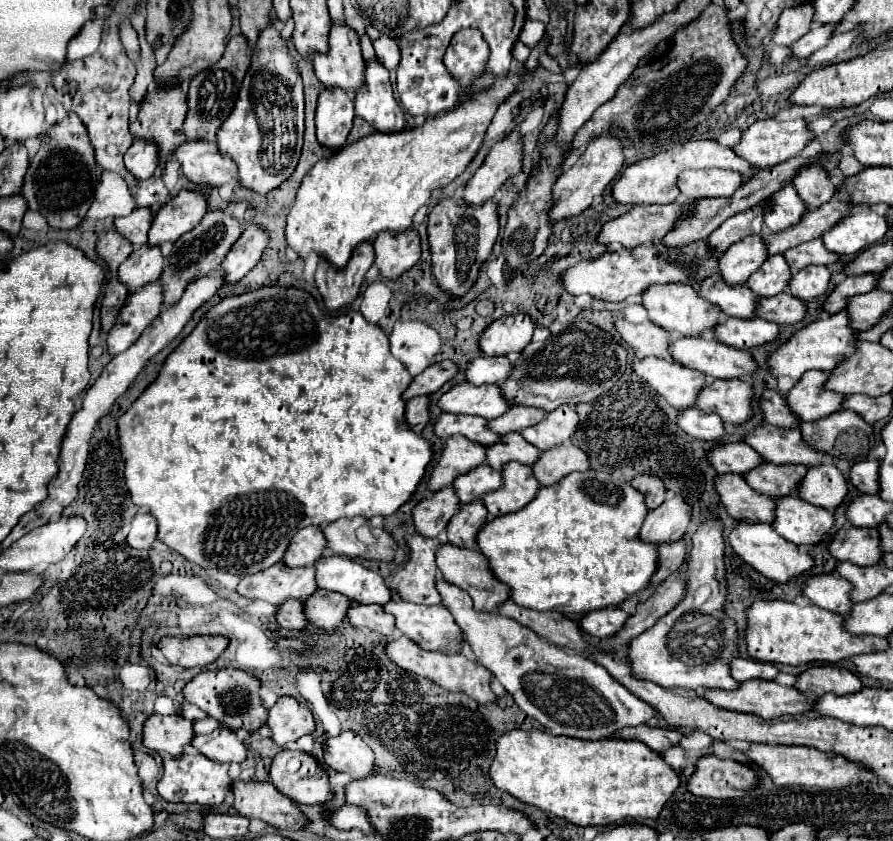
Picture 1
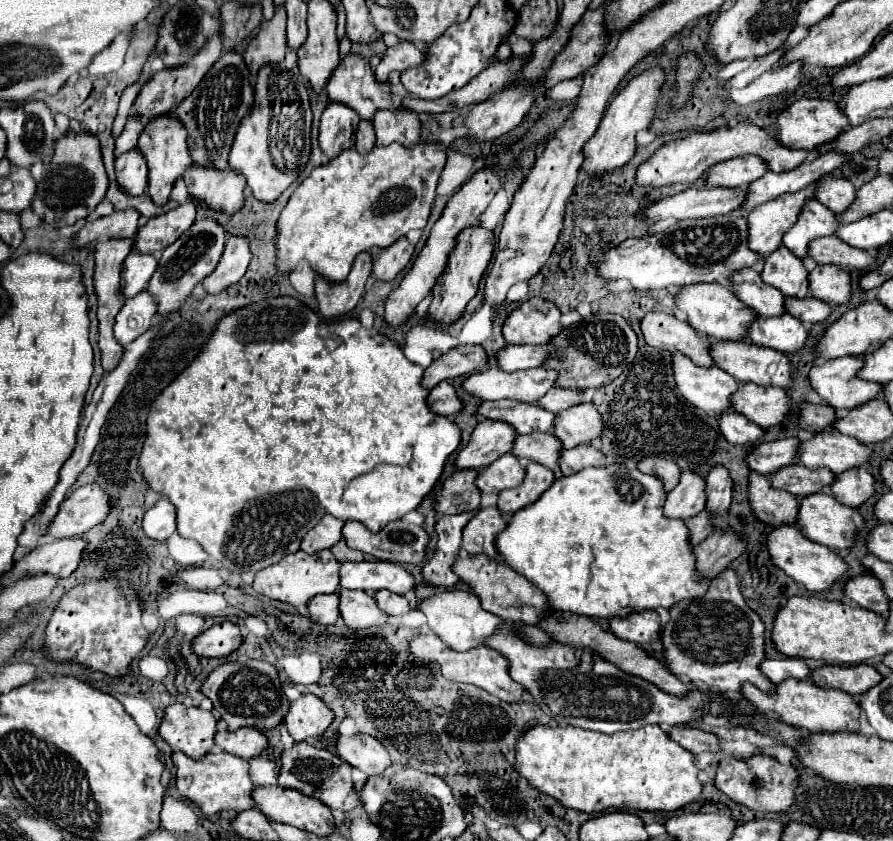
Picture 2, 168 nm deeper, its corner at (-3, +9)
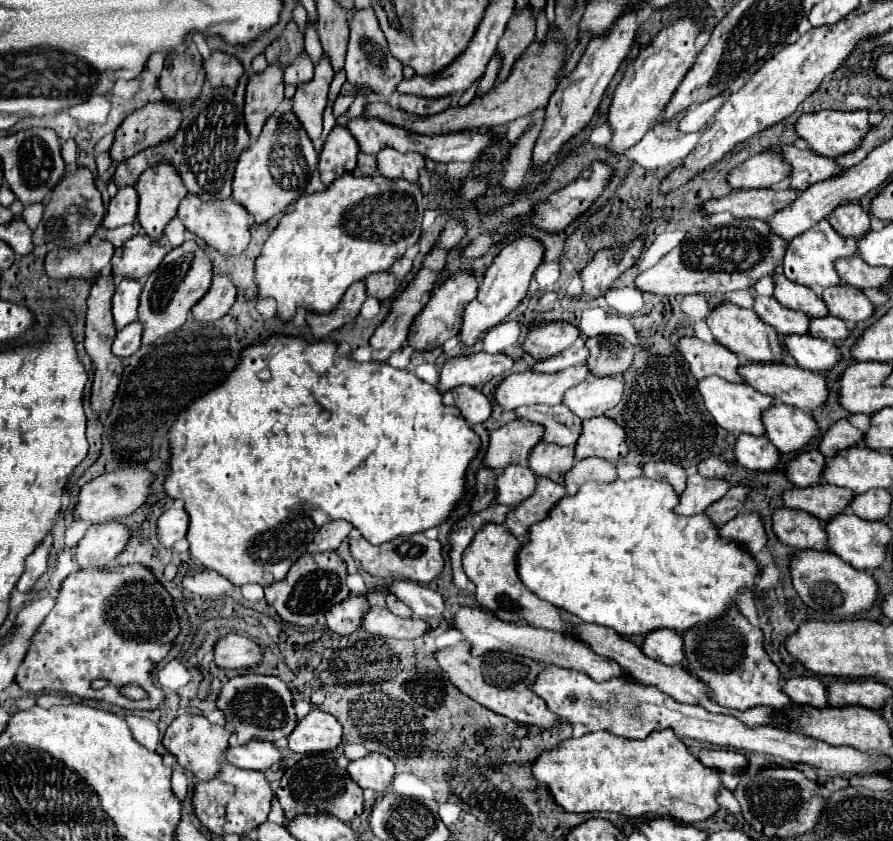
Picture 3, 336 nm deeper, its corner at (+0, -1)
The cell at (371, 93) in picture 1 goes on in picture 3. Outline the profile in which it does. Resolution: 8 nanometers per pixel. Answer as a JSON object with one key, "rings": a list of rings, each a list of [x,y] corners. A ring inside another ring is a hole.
{"rings":[[[385,146],[377,154],[377,170],[385,178],[405,178],[417,182],[419,168],[425,166],[425,158],[417,152],[397,152],[391,146]]]}

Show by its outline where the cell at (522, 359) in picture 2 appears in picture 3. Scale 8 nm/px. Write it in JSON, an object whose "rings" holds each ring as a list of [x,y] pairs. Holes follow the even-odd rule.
{"rings":[[[569,346],[567,350],[547,358],[547,360],[541,360],[537,362],[531,370],[537,372],[537,374],[553,374],[553,372],[559,372],[559,370],[565,370],[569,366],[577,366],[577,364],[583,364],[587,358],[587,350],[581,346]]]}

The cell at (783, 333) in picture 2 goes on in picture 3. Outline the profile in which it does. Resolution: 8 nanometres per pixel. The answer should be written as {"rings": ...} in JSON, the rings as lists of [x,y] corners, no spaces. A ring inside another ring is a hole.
{"rings":[[[809,334],[781,336],[781,344],[783,344],[785,356],[795,358],[797,366],[811,372],[825,372],[833,368],[841,358],[833,342],[813,338]]]}

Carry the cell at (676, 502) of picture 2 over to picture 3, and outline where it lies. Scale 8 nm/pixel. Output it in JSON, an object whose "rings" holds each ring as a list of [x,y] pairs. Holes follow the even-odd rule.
{"rings":[[[699,474],[687,478],[687,488],[679,496],[679,504],[675,506],[675,512],[681,516],[697,516],[705,512],[705,508],[713,502],[717,502],[725,492],[729,490],[729,482],[721,480],[705,480]]]}

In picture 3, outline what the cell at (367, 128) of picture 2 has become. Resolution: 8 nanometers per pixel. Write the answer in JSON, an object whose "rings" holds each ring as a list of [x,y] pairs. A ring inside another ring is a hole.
{"rings":[[[359,152],[357,156],[357,168],[363,176],[373,176],[375,170],[377,170],[377,164],[375,164],[375,156],[373,154],[363,154]]]}

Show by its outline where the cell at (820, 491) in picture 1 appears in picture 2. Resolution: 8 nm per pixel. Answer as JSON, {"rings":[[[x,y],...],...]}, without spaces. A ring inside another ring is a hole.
{"rings":[[[852,468],[844,474],[838,474],[830,490],[838,502],[858,508],[874,496],[876,480],[866,468]]]}

